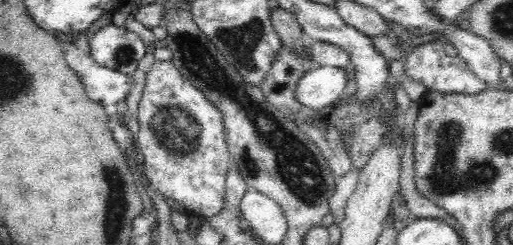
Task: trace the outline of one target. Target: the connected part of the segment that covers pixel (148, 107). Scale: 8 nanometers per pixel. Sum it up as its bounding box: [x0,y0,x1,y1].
[138,60,231,220]

